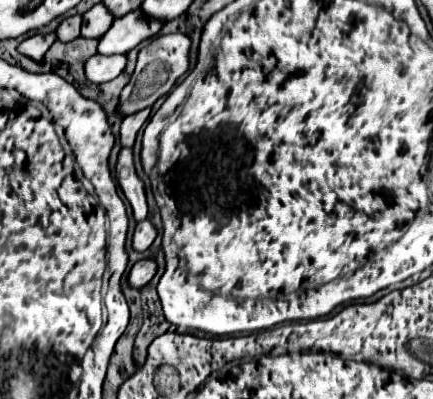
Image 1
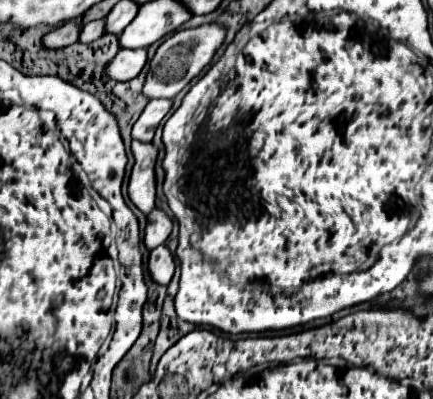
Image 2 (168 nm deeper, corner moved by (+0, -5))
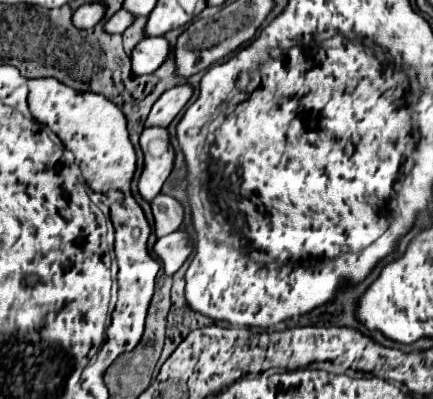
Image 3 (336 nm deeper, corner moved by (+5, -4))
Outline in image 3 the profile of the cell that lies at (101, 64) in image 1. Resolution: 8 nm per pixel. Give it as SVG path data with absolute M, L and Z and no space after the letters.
M144 38L132 50L132 74L152 74L170 54L168 42L164 38Z

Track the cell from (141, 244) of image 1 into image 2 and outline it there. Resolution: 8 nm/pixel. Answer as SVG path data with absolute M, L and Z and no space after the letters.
M153 209L147 215L147 229L145 229L145 245L147 249L155 249L161 243L167 241L167 237L173 231L173 219L161 211L161 209Z

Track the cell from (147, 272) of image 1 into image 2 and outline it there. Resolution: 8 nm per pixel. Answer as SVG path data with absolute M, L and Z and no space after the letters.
M159 245L159 247L155 247L151 251L149 273L157 283L169 285L169 281L171 281L171 277L175 273L175 255L169 251L167 245Z

